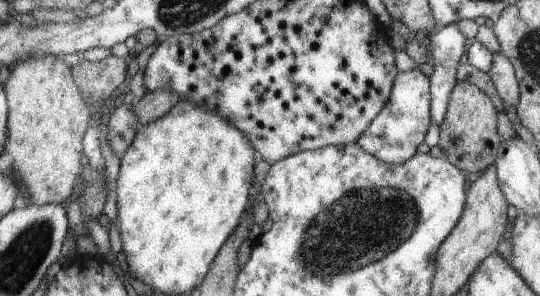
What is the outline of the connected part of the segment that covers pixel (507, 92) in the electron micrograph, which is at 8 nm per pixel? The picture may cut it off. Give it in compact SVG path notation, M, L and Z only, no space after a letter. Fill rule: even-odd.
M498 51L493 54L490 69L486 73L500 101L504 101L504 105L509 108L514 108L520 97L520 84L514 75L513 64Z

